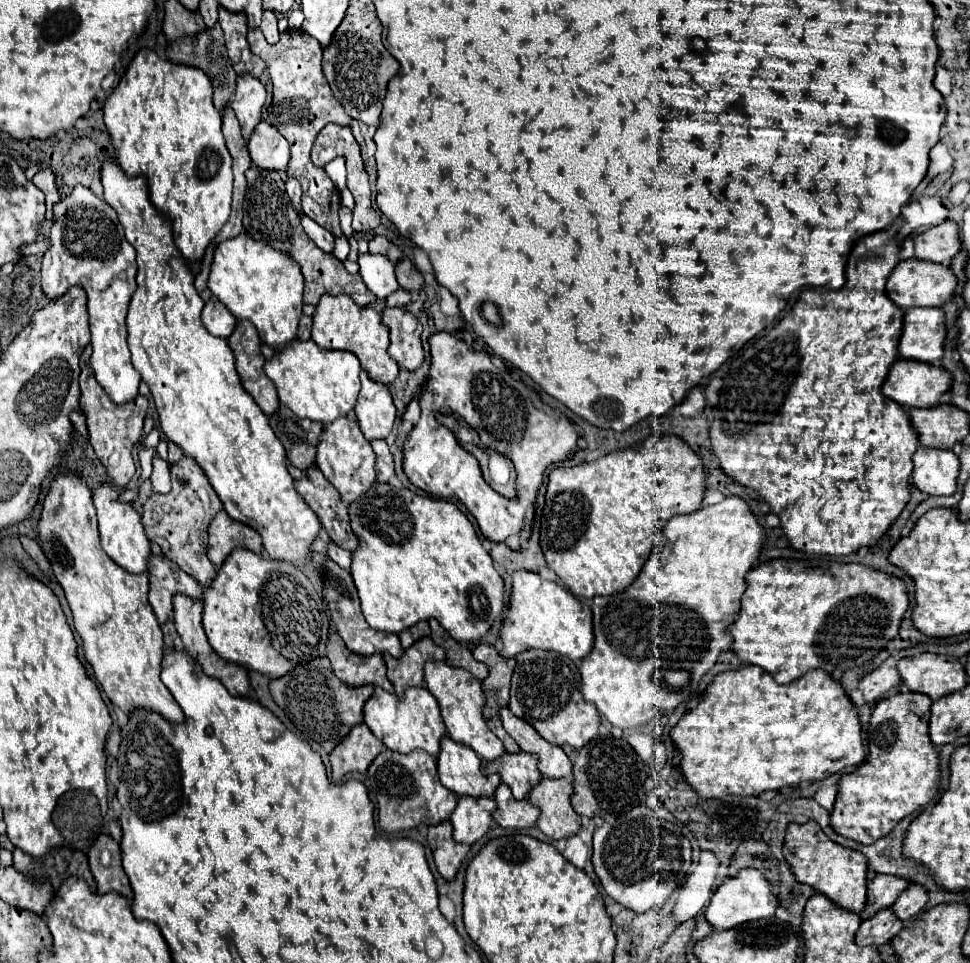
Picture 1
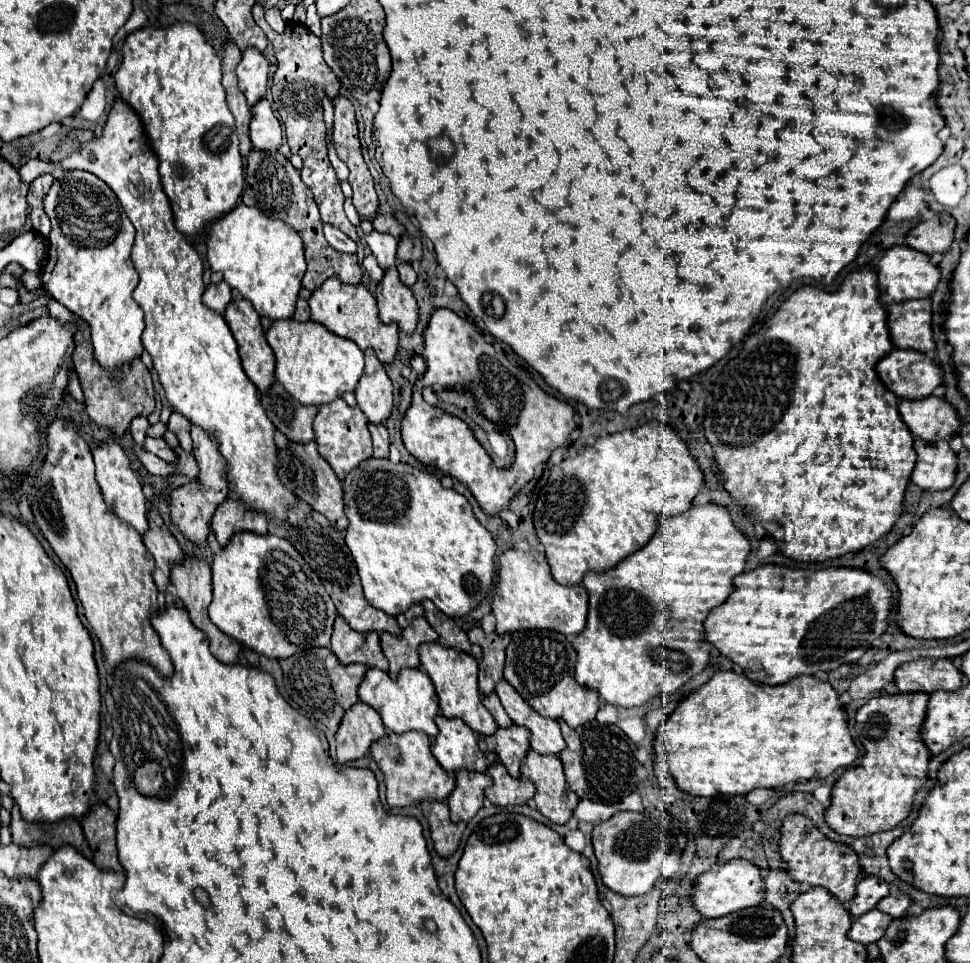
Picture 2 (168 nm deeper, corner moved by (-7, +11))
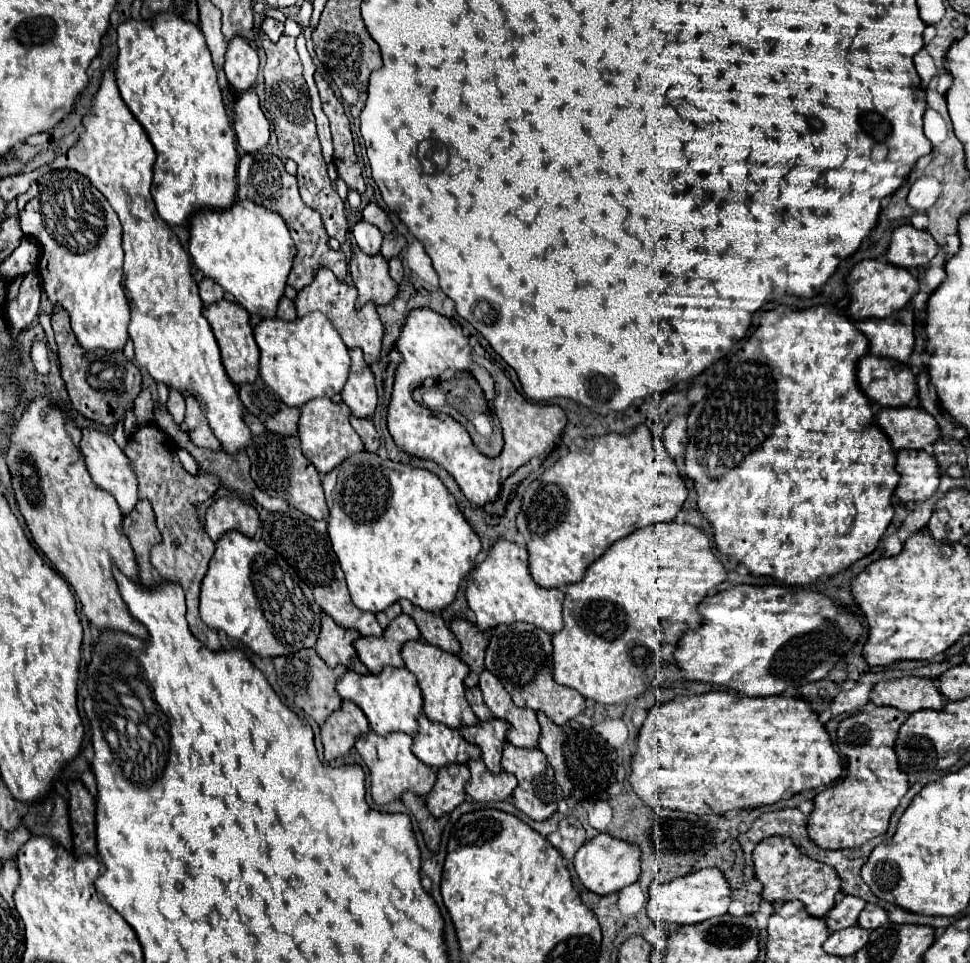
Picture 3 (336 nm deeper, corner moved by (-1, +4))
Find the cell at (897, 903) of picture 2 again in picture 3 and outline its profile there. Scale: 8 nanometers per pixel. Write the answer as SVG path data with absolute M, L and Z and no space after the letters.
M866 905L864 909L862 909L862 913L860 913L860 917L858 917L858 927L862 927L862 929L878 929L878 927L882 927L884 923L888 921L888 915L886 915L886 911L882 909L882 907L878 907L878 905Z

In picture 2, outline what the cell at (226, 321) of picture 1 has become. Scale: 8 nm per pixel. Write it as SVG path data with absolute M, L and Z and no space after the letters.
M222 280L220 284L210 284L210 286L206 288L204 296L202 296L202 302L204 302L210 310L214 310L214 312L218 312L218 314L224 316L226 306L232 302L230 286L228 286L224 280Z

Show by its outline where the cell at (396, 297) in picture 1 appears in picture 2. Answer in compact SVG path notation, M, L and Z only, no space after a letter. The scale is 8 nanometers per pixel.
M398 264L398 272L400 272L400 280L402 280L402 284L406 284L406 286L414 286L414 282L416 282L416 272L414 272L414 266L408 266L408 264Z

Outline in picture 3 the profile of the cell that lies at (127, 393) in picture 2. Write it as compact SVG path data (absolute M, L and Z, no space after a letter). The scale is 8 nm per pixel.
M54 305L52 329L56 333L56 343L58 343L60 373L66 383L74 409L86 419L96 421L104 427L116 425L116 421L124 417L124 411L134 407L134 399L142 389L140 369L130 359L126 359L122 351L104 351L104 349L84 351L82 345L74 339L74 333L70 331L68 315L60 305Z

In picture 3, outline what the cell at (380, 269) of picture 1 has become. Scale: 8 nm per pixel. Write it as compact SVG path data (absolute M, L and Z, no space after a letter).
M358 219L352 227L352 235L358 243L358 247L368 253L368 255L374 255L380 251L380 245L382 245L382 233L376 225L364 221L364 219Z

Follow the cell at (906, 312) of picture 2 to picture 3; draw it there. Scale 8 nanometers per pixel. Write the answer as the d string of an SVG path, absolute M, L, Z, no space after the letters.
M910 307L884 319L858 321L856 327L866 335L872 355L896 359L900 363L910 359L914 347L914 321Z

